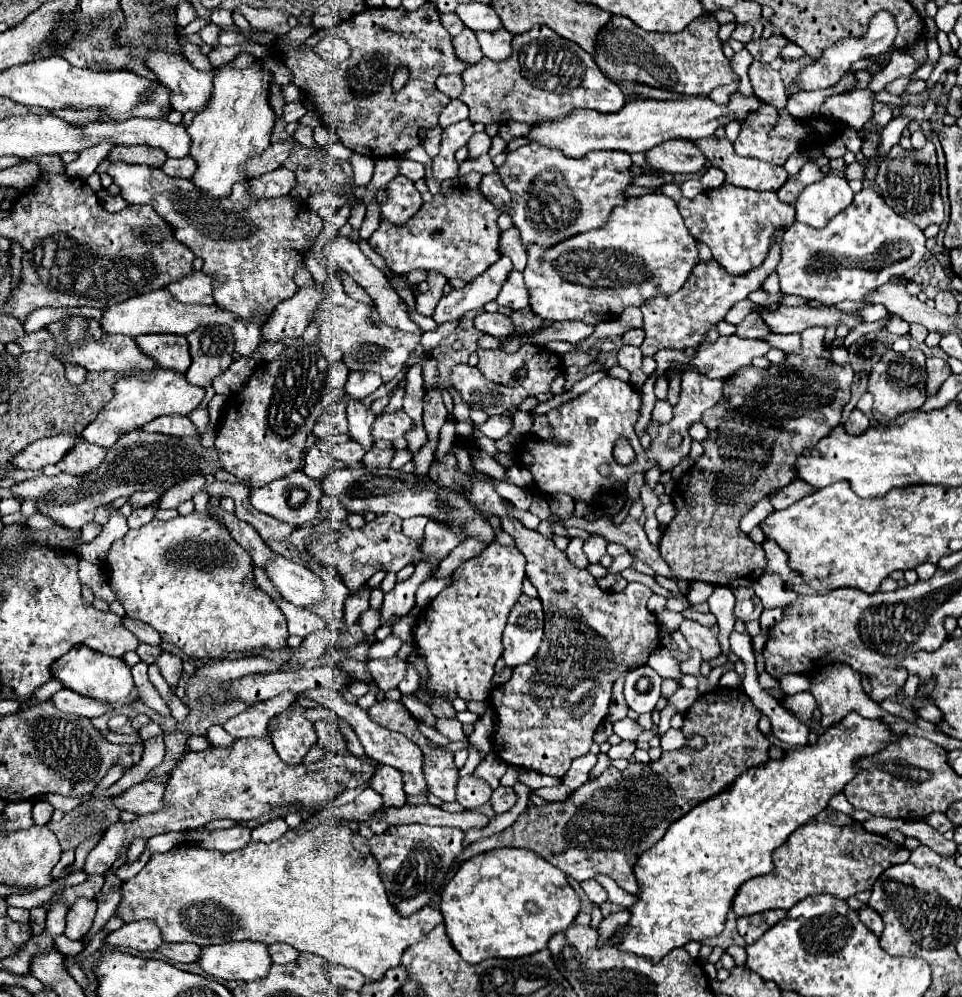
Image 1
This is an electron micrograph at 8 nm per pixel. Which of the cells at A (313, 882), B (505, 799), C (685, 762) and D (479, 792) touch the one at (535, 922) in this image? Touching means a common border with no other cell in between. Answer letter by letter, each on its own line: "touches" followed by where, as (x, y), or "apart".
A: touches (440, 913)
B: apart
C: touches (513, 847)
D: apart

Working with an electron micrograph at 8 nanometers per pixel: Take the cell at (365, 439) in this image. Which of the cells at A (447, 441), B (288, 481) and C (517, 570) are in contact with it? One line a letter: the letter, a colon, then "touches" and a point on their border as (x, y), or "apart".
A: apart
B: apart
C: apart

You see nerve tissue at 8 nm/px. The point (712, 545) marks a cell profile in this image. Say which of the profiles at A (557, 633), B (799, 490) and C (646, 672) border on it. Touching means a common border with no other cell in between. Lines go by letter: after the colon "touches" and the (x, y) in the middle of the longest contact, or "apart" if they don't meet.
A: apart
B: touches (785, 485)
C: apart

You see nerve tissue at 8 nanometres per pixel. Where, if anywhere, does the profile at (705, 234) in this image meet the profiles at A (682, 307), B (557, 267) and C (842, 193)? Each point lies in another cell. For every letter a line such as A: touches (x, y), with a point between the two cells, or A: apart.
A: touches (751, 267)
B: touches (684, 223)
C: touches (795, 212)

